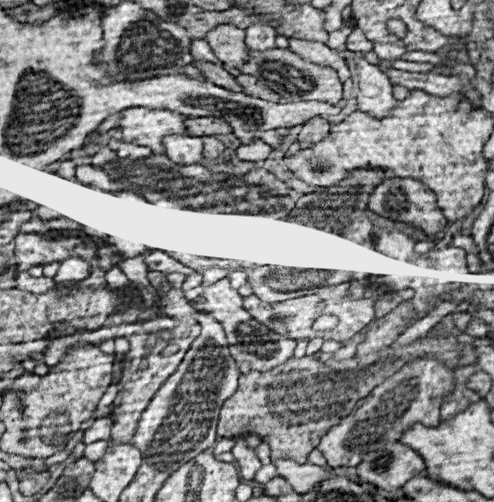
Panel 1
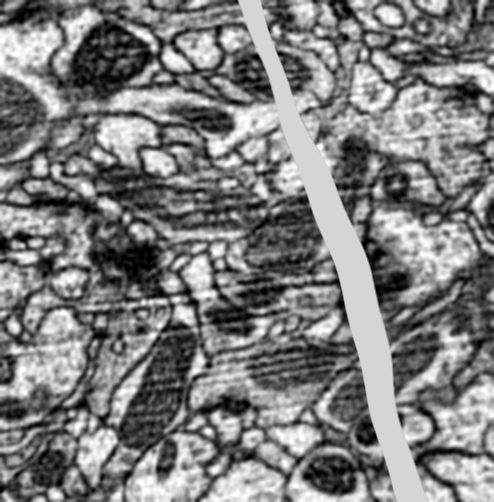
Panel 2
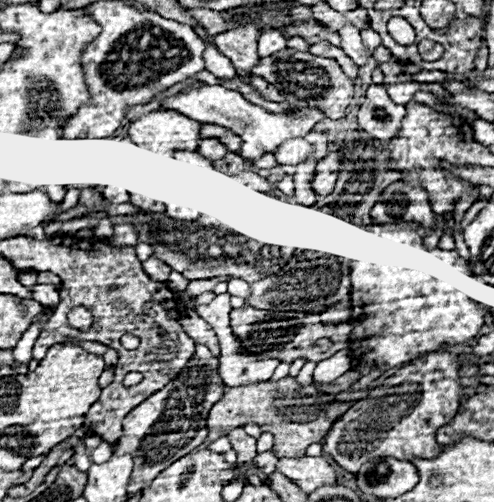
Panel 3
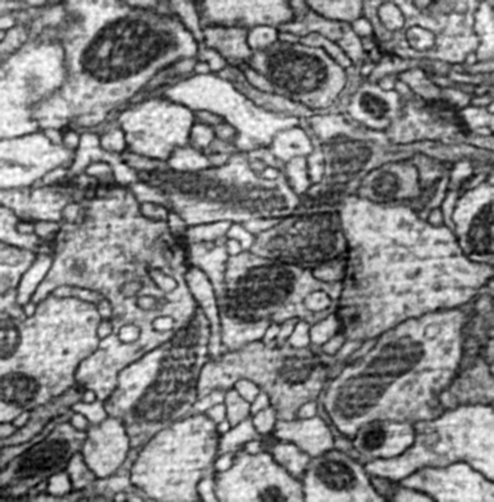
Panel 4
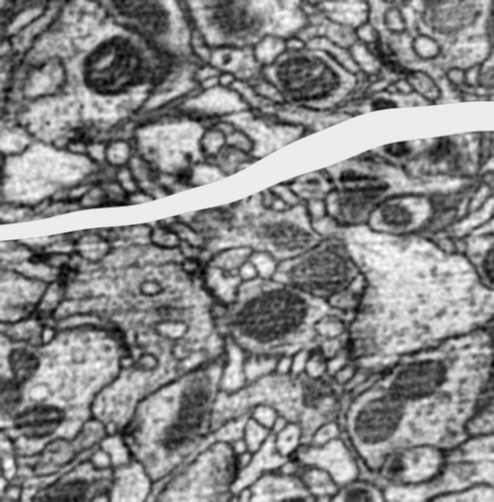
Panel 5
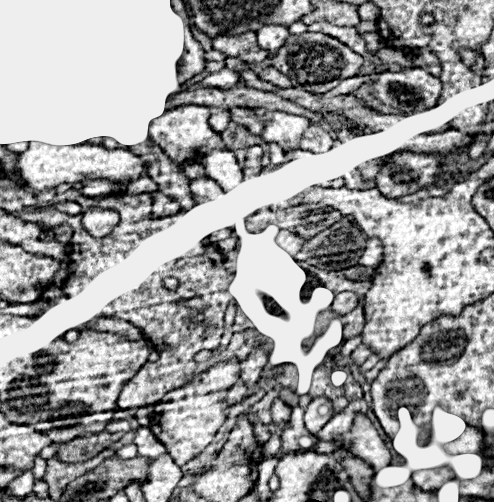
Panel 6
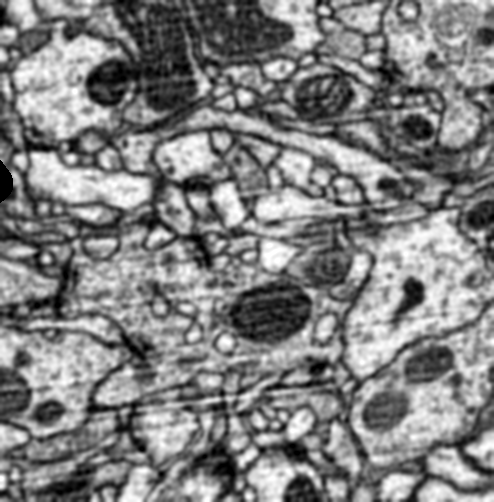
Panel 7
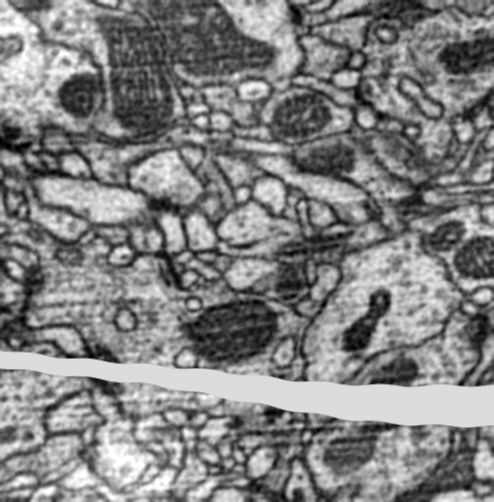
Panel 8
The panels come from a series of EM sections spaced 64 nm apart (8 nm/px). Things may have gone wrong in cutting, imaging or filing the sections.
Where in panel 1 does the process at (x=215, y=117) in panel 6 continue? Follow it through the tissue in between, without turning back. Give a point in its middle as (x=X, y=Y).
(x=213, y=148)

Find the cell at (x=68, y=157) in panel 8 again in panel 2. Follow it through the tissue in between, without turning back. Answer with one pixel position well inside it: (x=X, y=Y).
(x=105, y=160)

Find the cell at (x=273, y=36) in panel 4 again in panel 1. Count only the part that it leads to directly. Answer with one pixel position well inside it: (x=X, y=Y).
(x=260, y=38)

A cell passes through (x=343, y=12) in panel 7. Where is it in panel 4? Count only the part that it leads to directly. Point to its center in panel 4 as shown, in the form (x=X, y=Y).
(x=347, y=7)

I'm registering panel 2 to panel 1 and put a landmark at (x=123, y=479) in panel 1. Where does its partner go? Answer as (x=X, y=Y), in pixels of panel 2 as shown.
(x=101, y=454)

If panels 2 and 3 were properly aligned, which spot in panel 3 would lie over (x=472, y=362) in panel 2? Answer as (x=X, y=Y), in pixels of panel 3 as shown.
(x=449, y=417)

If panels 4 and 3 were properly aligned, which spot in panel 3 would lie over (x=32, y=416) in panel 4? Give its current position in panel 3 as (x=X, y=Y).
(x=35, y=466)

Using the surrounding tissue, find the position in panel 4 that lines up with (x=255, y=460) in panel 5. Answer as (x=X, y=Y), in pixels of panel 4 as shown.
(x=235, y=431)

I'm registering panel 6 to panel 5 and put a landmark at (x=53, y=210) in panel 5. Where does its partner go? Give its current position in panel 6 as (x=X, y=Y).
(x=60, y=199)

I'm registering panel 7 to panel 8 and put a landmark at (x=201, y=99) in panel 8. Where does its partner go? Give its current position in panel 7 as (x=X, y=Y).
(x=229, y=79)

